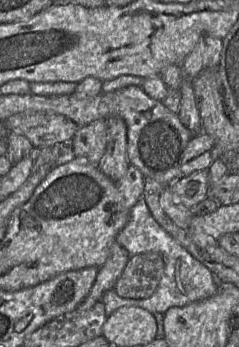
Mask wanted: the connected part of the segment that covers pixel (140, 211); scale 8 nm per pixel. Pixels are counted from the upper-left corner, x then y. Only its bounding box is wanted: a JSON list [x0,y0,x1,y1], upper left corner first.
[100,198,218,317]

